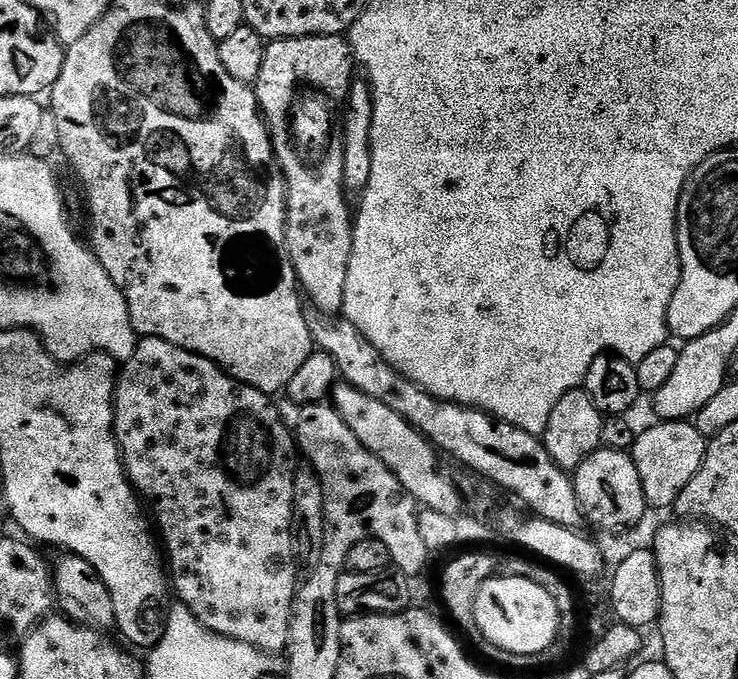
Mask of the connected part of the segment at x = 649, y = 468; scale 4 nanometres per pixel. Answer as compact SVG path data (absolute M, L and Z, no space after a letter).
M666 420L656 422L653 428L641 431L632 443L630 455L634 466L638 466L638 478L642 478L642 494L646 494L649 508L673 507L682 490L690 486L690 478L698 474L706 458L709 441L688 420Z

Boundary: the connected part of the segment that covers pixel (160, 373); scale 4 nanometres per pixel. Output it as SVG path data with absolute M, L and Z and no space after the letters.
M153 336L143 337L137 343L132 357L123 361L116 378L116 397L112 399L112 430L116 433L120 459L124 461L124 474L128 477L129 484L142 497L143 503L152 507L152 516L156 519L155 531L166 557L166 572L170 577L171 591L172 588L176 591L176 596L180 599L177 601L206 631L245 644L263 654L283 653L287 649L292 602L298 591L297 569L292 561L292 503L298 471L298 445L294 432L282 424L273 401L269 393L259 392L233 380L214 362Z

